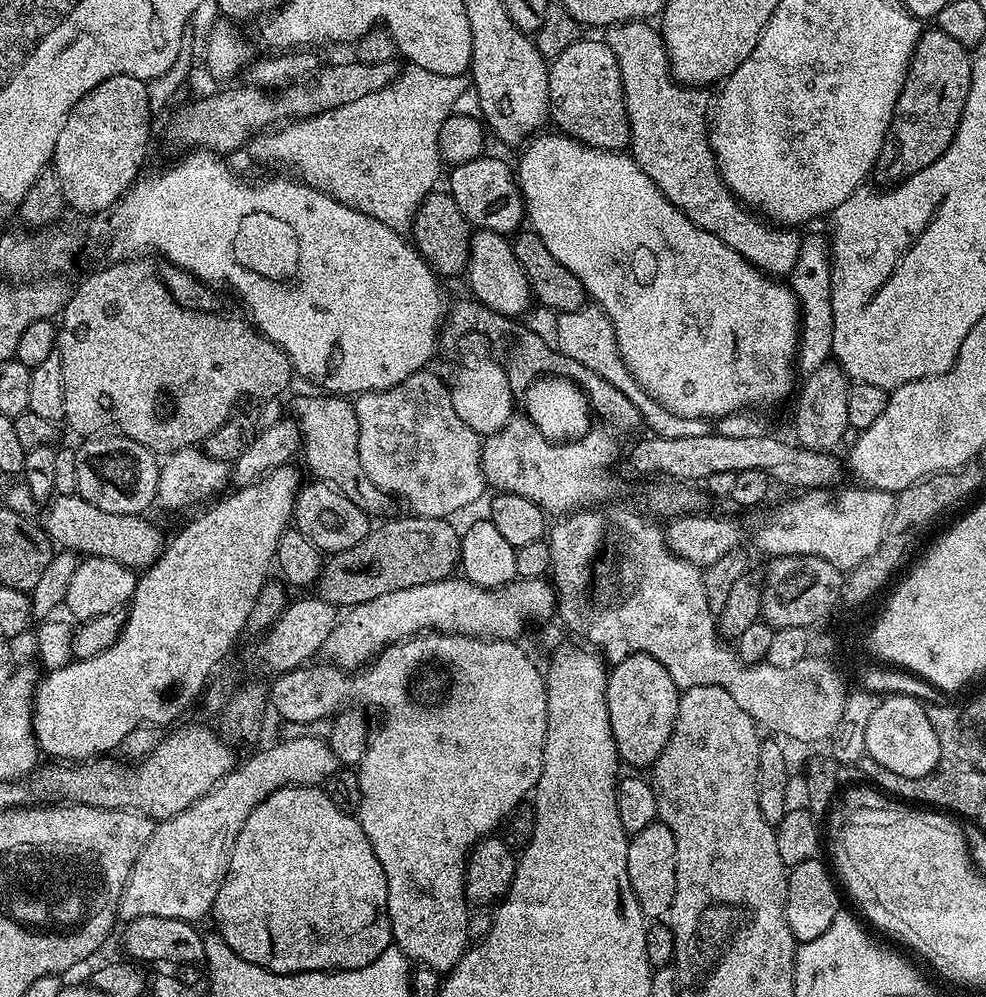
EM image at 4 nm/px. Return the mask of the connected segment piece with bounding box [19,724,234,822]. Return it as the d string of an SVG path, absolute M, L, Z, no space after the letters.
M188 724L185 728L173 727L165 740L156 744L156 749L145 758L141 764L131 768L120 760L112 758L93 758L76 762L69 766L64 762L44 762L19 785L21 801L24 802L71 802L74 804L89 804L95 808L130 808L148 816L154 822L168 820L174 814L186 810L198 798L202 798L219 780L234 767L229 741L222 738L219 731L211 732L200 724Z

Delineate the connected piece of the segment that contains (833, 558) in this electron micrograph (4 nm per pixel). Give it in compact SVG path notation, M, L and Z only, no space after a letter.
M855 486L856 488L844 488L840 496L831 496L828 490L810 490L800 494L797 500L784 504L760 529L756 532L756 544L765 552L765 557L777 556L817 556L826 562L830 562L835 568L851 570L857 568L870 554L878 550L878 546L884 541L888 530L888 520L896 509L896 496L890 492L883 492L877 488L867 486Z

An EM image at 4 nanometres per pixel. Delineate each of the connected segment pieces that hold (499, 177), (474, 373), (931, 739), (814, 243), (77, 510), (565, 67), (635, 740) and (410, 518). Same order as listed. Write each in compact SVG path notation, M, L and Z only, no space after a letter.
M485 154L470 162L462 162L458 172L460 188L451 189L452 197L473 229L512 234L525 223L524 199L520 196L520 186L516 183L516 173L511 163Z
M472 346L462 356L456 378L450 384L451 401L458 418L481 436L492 435L502 428L514 414L514 393L505 371L485 346Z
M885 695L866 726L865 750L870 758L888 764L902 778L922 778L941 767L942 757L933 720L926 718L926 707L914 697Z
M807 236L801 239L798 260L794 270L788 275L788 285L800 306L800 341L797 344L797 367L803 375L809 375L826 364L832 356L833 346L833 306L832 270L830 246L827 239L820 236Z
M79 494L56 496L47 501L45 508L48 509L44 512L42 527L48 533L49 540L53 545L84 558L101 556L133 570L147 570L166 547L166 536L150 521L144 520L148 518L98 510L98 506L86 502Z
M578 38L551 61L548 70L548 114L551 123L561 133L573 136L592 148L618 152L629 147L632 135L624 105L622 78L618 62L603 39Z
M630 654L622 658L622 662L611 665L606 702L616 755L623 763L625 760L633 764L636 770L656 763L672 733L681 695L666 666L662 666L658 658L650 658L650 654Z
M403 515L375 525L358 546L331 553L320 570L318 595L337 609L347 610L394 590L449 579L460 562L461 533L458 528L456 532L453 521L443 516Z

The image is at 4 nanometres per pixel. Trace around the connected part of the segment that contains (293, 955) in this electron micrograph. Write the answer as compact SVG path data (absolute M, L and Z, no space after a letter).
M297 784L270 794L246 818L238 838L233 842L228 853L228 866L219 883L220 889L216 901L212 903L211 919L216 919L215 931L238 954L238 958L246 958L246 962L254 962L254 966L262 966L271 972L286 974L291 972L345 972L358 970L362 966L370 966L382 950L393 947L392 927L388 917L388 891L386 890L386 874L382 870L382 862L378 862L378 854L374 854L374 846L370 846L370 838L362 830L359 819L353 813L343 812L334 804L320 786L307 788Z

